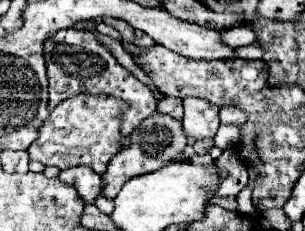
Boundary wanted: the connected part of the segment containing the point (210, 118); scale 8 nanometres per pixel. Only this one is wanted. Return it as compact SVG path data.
M201 98L183 100L183 132L187 138L213 138L219 128L219 108Z

